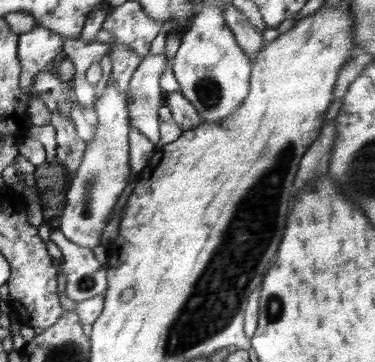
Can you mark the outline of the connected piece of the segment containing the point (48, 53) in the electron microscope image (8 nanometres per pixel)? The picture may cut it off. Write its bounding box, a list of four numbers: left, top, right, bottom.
[17,24,64,91]

